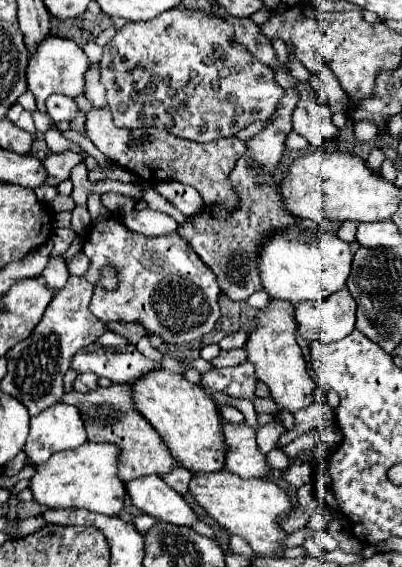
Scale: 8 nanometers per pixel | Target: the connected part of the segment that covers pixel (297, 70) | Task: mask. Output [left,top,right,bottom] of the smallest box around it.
[290,54,310,82]

